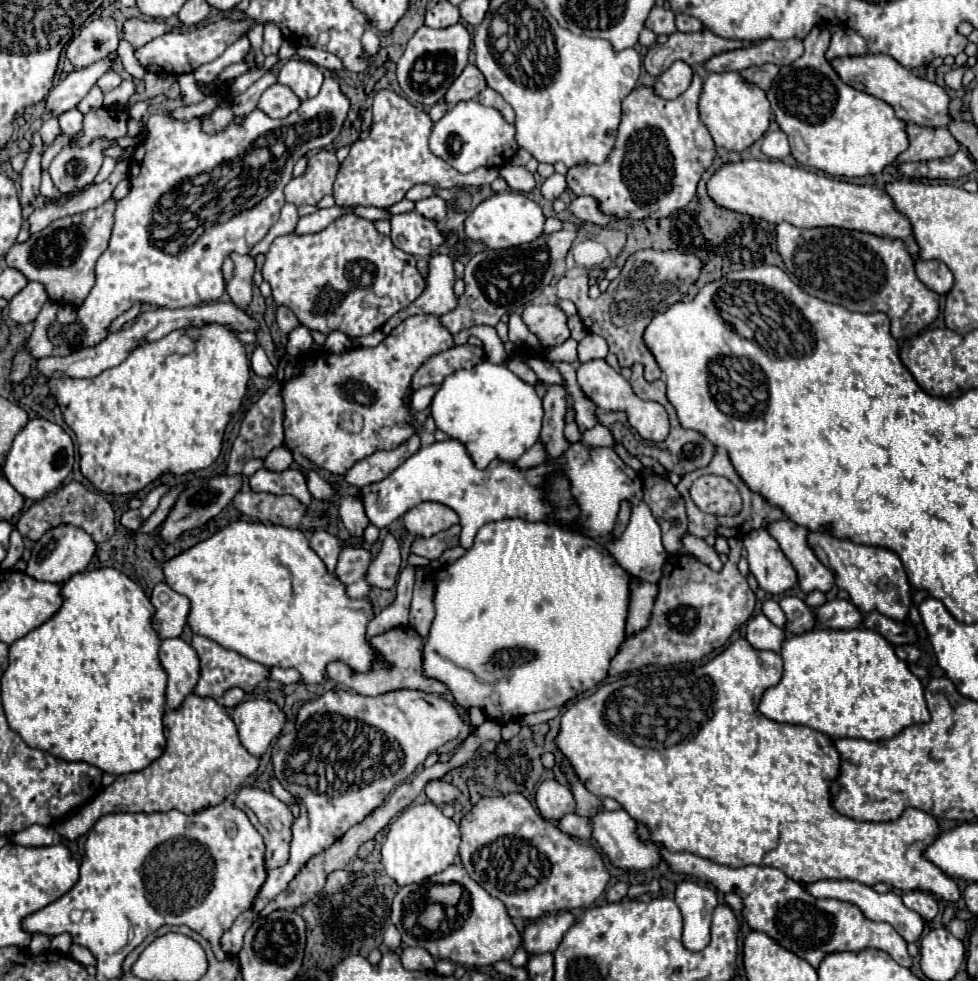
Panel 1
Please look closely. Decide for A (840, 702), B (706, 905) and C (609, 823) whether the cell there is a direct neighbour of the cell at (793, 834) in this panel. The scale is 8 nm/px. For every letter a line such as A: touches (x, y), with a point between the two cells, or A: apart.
A: touches (786, 722)
B: apart
C: touches (631, 817)

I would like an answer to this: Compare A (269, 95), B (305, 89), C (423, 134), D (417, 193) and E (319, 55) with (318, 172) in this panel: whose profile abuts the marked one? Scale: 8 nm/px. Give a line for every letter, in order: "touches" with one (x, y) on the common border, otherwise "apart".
A: apart
B: apart
C: touches (335, 177)
D: apart
E: apart

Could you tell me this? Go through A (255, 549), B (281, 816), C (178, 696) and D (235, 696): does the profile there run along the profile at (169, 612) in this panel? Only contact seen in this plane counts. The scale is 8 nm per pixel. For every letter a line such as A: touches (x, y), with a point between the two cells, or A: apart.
A: touches (181, 594)
B: apart
C: touches (170, 637)
D: apart

